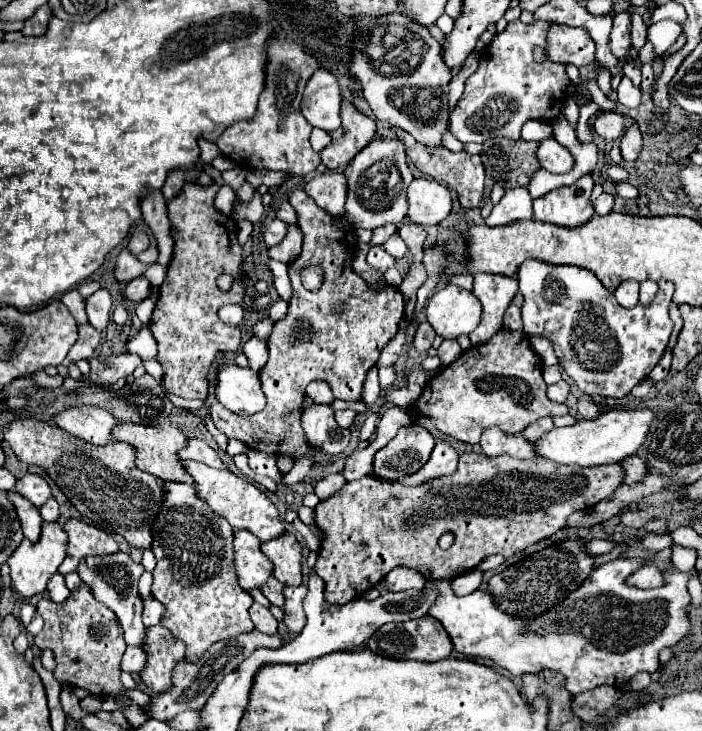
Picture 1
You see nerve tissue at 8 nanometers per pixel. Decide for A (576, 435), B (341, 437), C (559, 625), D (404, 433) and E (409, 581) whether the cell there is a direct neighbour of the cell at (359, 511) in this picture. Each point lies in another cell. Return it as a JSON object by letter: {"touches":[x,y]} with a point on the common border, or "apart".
{"A":{"touches":[576,465]},"B":"apart","C":{"touches":[439,580]},"D":{"touches":[384,479]},"E":{"touches":[409,568]}}

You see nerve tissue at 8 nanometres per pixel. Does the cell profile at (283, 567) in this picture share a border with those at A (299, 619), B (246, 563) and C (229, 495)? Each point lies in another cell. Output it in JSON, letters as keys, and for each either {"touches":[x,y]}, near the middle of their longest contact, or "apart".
{"A":{"touches":[293,586]},"B":{"touches":[267,558]},"C":{"touches":[273,538]}}

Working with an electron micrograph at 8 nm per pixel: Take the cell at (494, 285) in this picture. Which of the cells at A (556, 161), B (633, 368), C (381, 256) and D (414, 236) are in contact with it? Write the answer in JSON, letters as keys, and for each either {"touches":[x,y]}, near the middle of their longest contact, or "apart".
{"A":"apart","B":{"touches":[517,283]},"C":"apart","D":"apart"}

